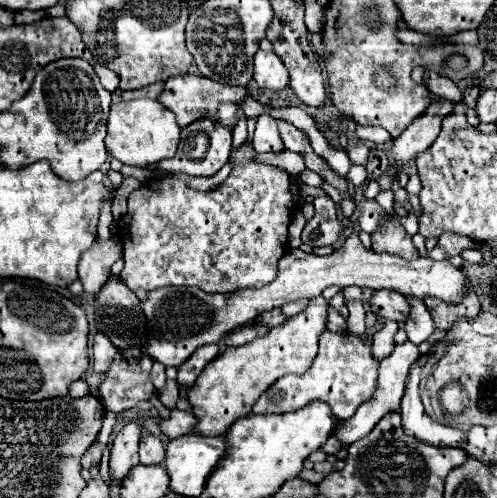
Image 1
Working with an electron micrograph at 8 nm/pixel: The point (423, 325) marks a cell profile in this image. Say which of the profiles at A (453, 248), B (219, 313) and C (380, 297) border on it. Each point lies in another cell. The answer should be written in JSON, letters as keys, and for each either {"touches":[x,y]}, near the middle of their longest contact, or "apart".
{"A":"apart","B":{"touches":[415,296]},"C":{"touches":[409,308]}}

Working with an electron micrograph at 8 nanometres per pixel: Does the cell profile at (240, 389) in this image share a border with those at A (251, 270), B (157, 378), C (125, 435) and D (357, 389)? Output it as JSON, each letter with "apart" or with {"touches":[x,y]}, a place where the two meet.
{"A":"apart","B":"apart","C":"apart","D":{"touches":[290,373]}}

